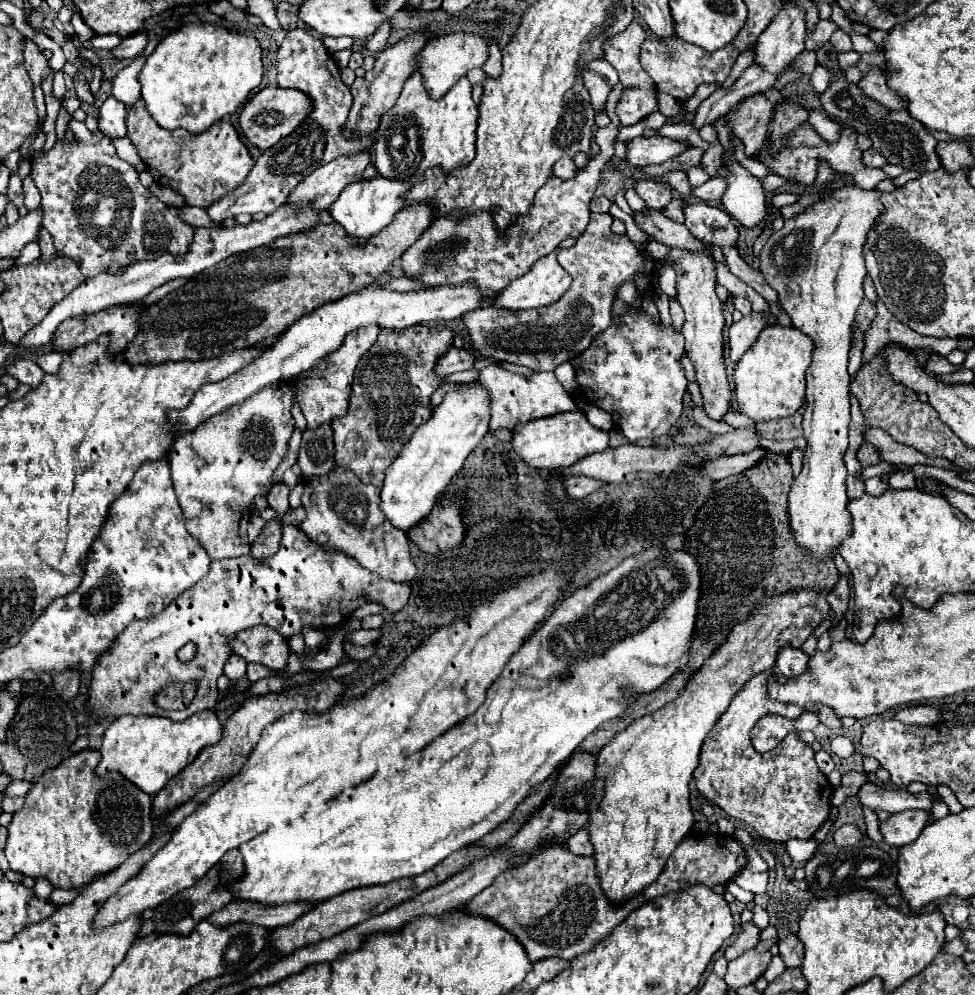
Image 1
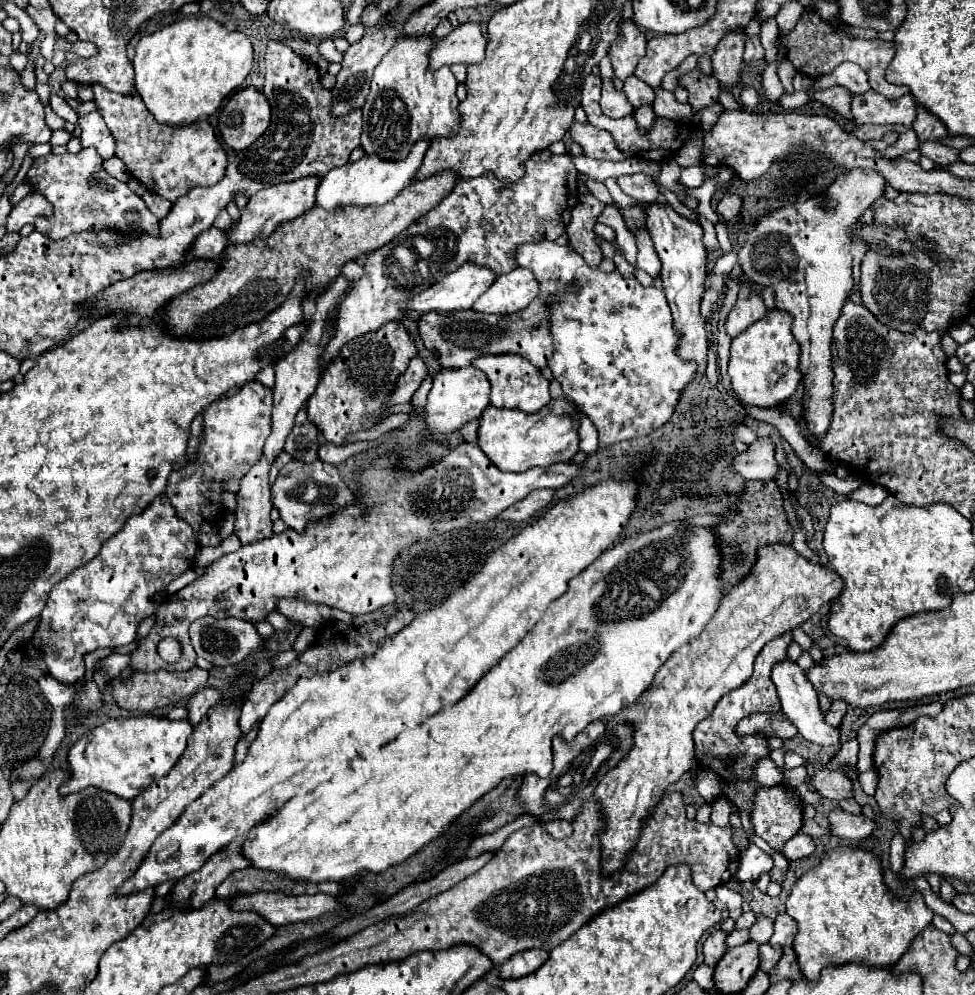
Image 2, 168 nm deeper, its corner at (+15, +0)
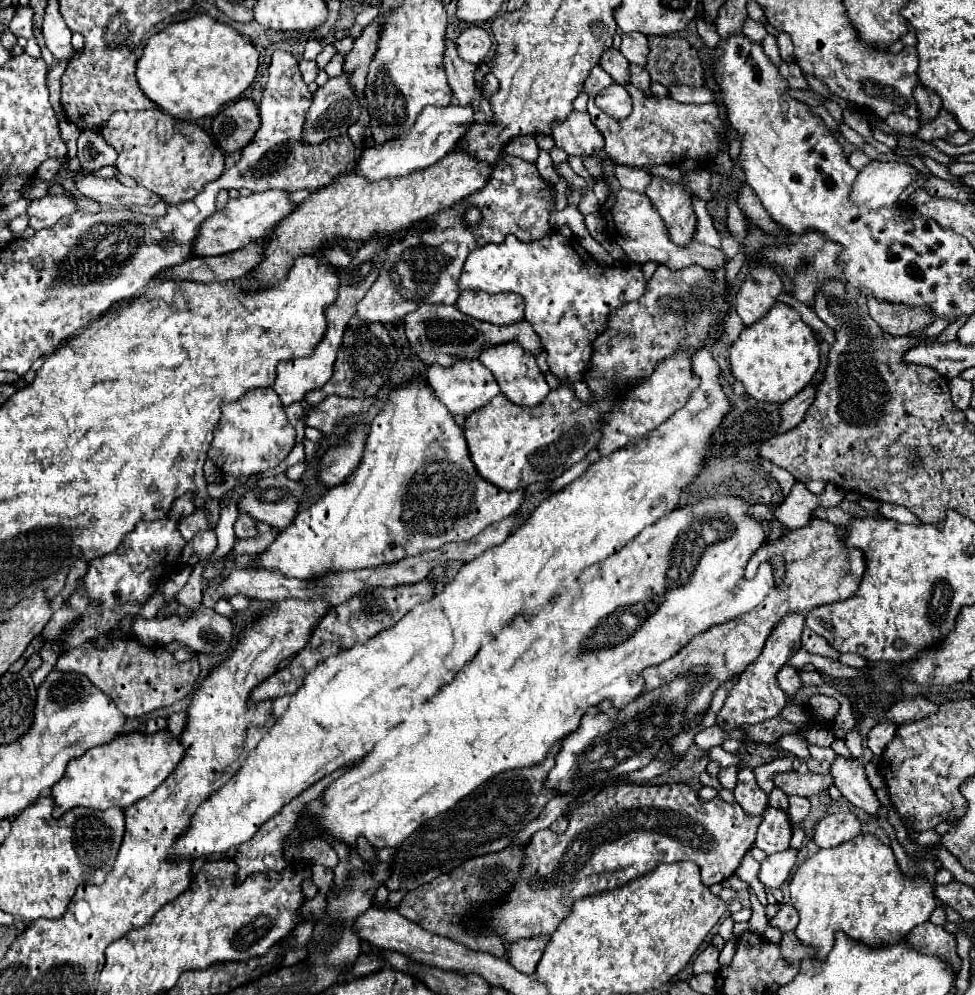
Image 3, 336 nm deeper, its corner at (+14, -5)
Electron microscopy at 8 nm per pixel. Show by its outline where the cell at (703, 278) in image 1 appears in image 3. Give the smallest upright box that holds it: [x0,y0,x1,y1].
[646,177,698,247]

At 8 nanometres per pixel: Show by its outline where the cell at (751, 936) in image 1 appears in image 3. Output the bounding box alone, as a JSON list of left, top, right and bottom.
[694,945,720,975]

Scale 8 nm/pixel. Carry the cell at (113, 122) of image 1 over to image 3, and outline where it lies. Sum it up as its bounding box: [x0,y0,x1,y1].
[78,129,116,171]

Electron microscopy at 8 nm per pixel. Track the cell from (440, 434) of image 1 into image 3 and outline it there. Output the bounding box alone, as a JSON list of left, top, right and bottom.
[428,359,500,417]

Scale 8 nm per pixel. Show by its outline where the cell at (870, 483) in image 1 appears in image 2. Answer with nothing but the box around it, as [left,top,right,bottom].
[849,484,889,506]

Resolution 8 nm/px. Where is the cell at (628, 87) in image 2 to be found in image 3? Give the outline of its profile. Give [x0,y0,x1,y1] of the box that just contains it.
[600,49,630,87]

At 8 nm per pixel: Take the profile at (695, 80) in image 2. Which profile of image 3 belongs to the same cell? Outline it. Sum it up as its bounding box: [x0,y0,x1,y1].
[648,37,704,87]

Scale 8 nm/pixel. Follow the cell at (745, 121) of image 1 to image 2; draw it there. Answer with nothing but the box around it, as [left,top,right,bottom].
[711,30,745,90]

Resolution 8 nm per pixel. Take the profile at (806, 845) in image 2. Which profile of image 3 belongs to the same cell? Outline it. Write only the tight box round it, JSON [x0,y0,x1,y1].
[758,847,798,889]

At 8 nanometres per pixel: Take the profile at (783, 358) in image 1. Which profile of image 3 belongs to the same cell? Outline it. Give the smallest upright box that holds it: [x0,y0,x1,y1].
[730,303,820,401]

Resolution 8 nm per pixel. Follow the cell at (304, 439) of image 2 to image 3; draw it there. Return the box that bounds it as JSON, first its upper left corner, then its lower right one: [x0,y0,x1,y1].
[284,403,306,443]

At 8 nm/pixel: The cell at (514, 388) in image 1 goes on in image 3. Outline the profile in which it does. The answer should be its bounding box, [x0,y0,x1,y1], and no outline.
[478,343,550,407]

